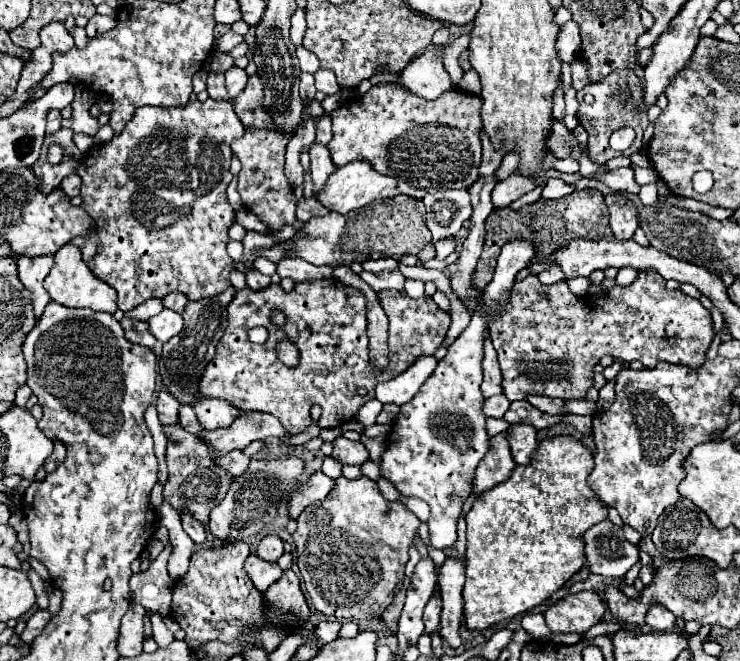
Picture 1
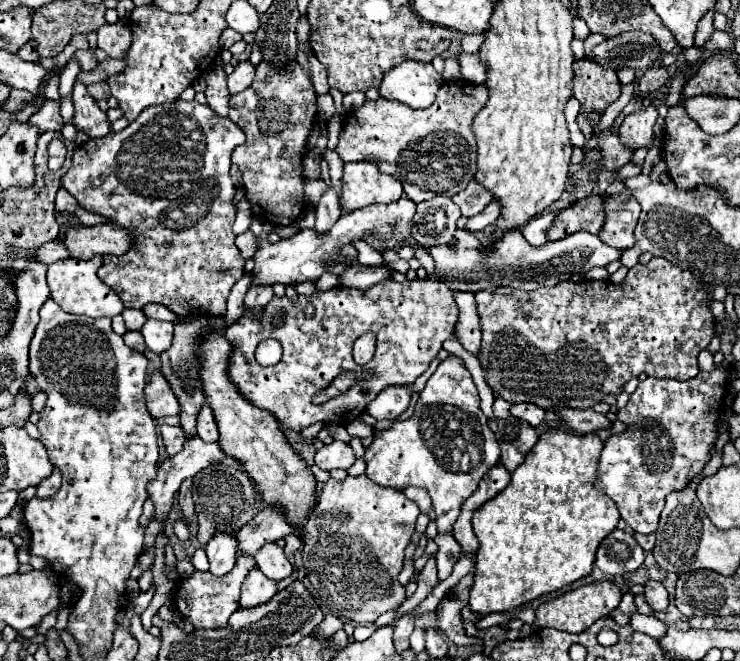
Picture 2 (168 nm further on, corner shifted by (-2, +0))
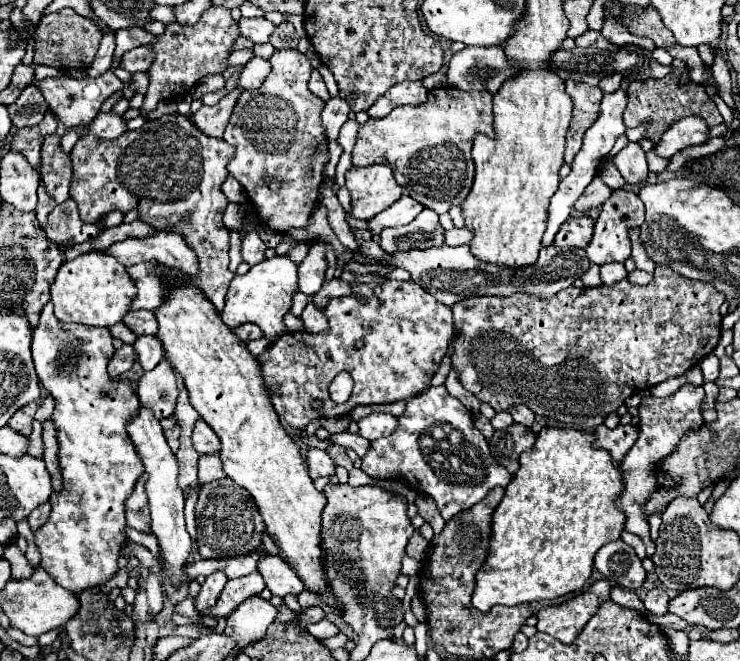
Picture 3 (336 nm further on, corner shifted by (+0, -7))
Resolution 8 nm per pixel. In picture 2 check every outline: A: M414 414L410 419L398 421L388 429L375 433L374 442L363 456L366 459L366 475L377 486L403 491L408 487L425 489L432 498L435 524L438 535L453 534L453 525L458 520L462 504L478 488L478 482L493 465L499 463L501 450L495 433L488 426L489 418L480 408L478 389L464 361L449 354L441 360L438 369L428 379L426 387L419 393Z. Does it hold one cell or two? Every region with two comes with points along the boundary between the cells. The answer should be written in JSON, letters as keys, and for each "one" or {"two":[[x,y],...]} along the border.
{"A":"one"}

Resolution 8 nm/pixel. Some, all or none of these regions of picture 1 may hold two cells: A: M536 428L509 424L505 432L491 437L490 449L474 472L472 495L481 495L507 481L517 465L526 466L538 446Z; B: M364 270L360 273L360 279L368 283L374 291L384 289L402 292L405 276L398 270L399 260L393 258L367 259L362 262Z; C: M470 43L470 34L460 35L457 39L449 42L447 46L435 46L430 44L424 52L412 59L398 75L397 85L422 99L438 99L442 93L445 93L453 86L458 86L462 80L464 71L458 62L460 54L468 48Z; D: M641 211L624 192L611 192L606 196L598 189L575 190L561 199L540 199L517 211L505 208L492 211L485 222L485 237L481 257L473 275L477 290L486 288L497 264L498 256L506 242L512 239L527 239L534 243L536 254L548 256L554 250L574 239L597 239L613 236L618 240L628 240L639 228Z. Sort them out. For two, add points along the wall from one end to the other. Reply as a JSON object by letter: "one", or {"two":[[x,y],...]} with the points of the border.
{"A":{"two":[[505,432],[511,458],[517,464]]},"B":{"two":[[397,269],[386,269],[378,272],[363,271]]},"C":{"two":[[445,46],[442,51],[442,63],[453,85]]},"D":{"two":[[605,196],[604,201],[608,210],[608,225],[612,235]]}}

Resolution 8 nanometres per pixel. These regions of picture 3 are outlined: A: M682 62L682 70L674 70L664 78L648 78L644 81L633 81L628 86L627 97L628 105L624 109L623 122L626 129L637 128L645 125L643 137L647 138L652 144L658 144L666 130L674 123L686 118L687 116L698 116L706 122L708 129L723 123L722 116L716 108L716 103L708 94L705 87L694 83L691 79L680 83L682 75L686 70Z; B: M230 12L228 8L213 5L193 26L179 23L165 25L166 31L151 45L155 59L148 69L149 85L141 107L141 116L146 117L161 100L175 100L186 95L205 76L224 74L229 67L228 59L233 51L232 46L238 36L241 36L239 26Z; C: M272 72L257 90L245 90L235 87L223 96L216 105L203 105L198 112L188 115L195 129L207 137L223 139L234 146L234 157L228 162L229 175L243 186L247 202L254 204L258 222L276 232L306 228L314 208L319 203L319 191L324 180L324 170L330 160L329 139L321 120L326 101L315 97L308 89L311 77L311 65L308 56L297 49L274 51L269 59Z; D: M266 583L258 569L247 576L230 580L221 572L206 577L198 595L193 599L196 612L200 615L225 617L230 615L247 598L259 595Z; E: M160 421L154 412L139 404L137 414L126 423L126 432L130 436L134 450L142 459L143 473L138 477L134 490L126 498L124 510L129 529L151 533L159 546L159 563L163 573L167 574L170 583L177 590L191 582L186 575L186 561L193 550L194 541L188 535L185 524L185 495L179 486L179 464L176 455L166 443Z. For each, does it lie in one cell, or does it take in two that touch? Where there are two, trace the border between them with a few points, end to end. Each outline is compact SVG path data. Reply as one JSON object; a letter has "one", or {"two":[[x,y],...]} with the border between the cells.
{"A":"one","B":"one","C":{"two":[[243,91],[237,98],[226,122],[222,134],[223,138]]},"D":{"two":[[228,578],[215,604],[208,613]]},"E":{"two":[[143,473],[146,474],[144,488],[146,504],[149,509],[151,532]]}}

